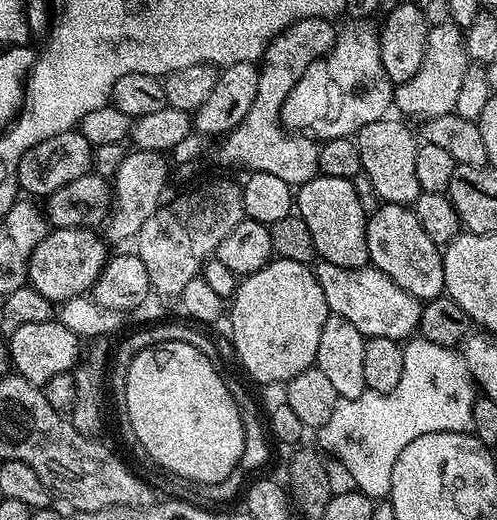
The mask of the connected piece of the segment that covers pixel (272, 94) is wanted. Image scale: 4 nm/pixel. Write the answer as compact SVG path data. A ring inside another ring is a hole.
M304 16L300 22L287 24L283 32L279 32L276 39L271 40L266 52L258 64L258 77L260 86L256 86L256 99L252 102L252 110L244 118L244 122L238 128L233 128L221 141L218 148L218 160L222 164L227 164L230 168L246 168L247 173L263 172L273 174L275 178L282 179L292 186L307 184L311 178L319 175L320 147L317 139L306 134L299 134L293 130L287 130L284 124L284 109L286 101L290 99L294 88L304 78L304 74L312 67L317 60L329 56L334 48L336 39L336 28L330 25L331 21L324 16Z

